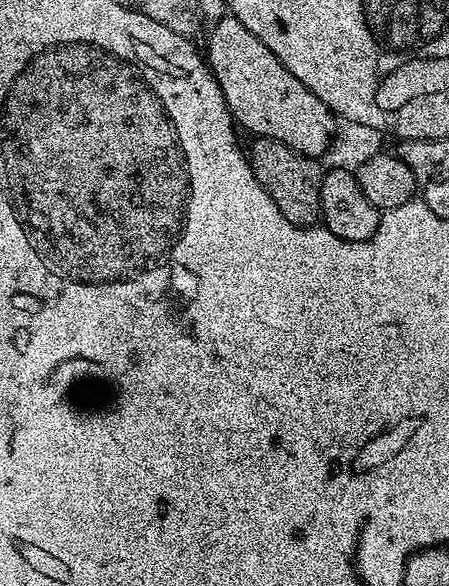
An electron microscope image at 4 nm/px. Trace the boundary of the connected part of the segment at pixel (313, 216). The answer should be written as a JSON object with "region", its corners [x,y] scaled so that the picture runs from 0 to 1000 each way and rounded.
{"region":[[[568,235],[555,254],[555,275],[563,287],[563,300],[599,328],[599,341],[617,348],[626,369],[644,375],[644,382],[664,386],[699,386],[715,367],[715,307],[724,283],[710,270],[690,270],[684,263],[664,263],[653,253],[626,246],[606,235]]]}

